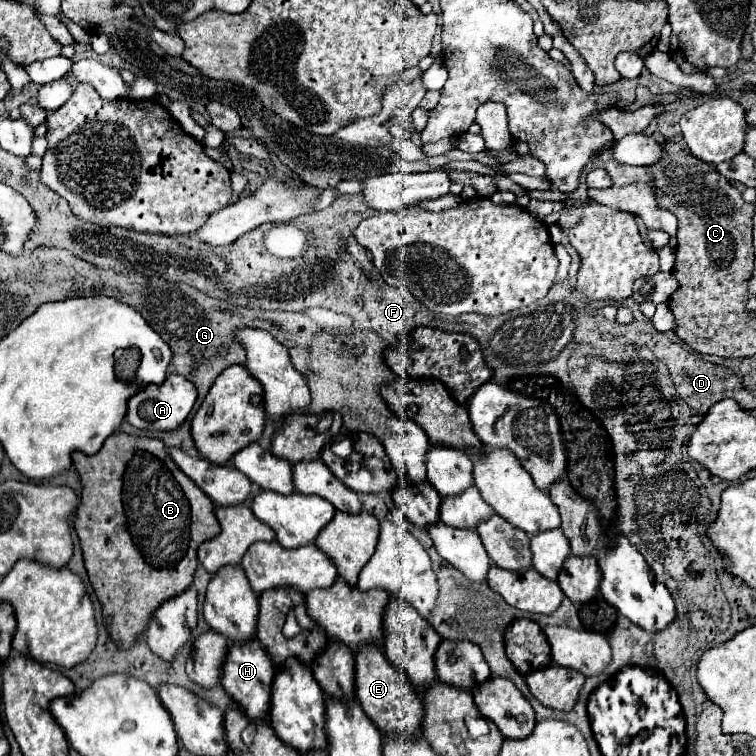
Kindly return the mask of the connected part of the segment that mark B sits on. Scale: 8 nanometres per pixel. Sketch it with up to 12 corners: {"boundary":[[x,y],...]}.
{"boundary":[[159,439],[73,453],[75,529],[129,649],[191,587],[215,505]]}

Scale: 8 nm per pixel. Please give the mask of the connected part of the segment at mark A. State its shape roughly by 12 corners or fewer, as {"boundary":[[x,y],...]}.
{"boundary":[[181,375],[129,399],[127,421],[143,431],[175,431],[197,389]]}

